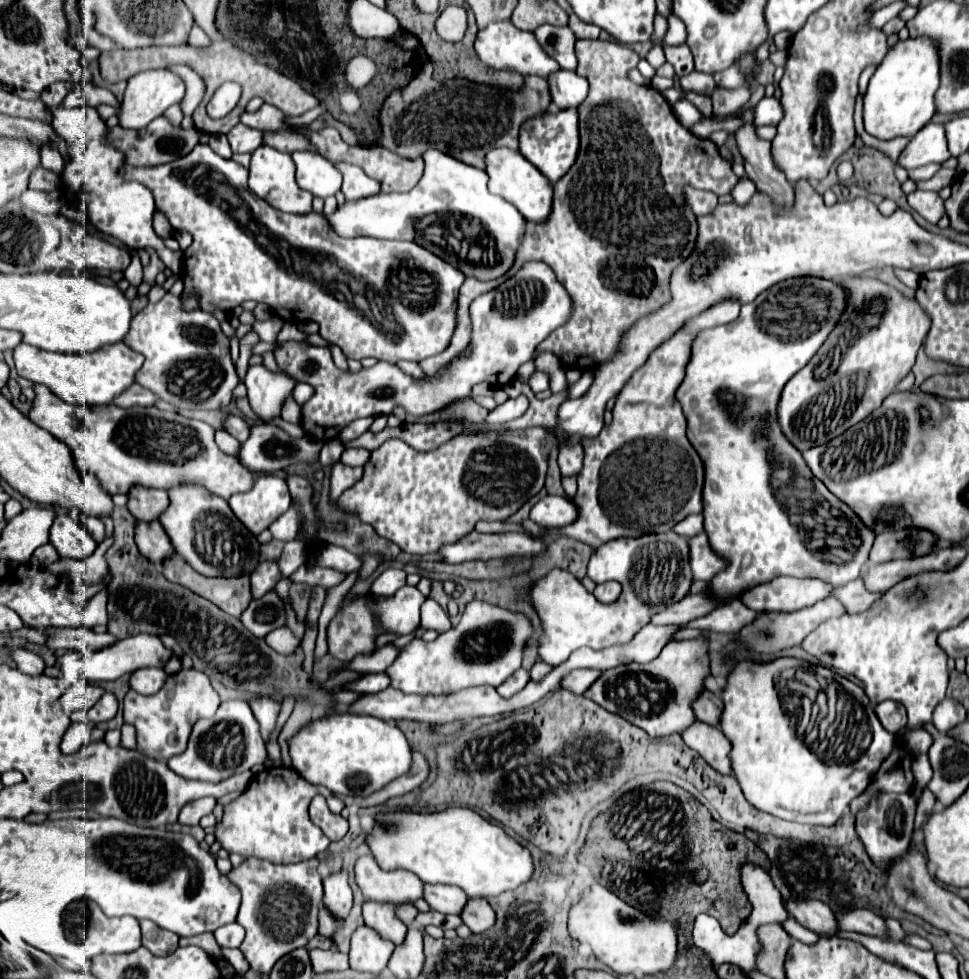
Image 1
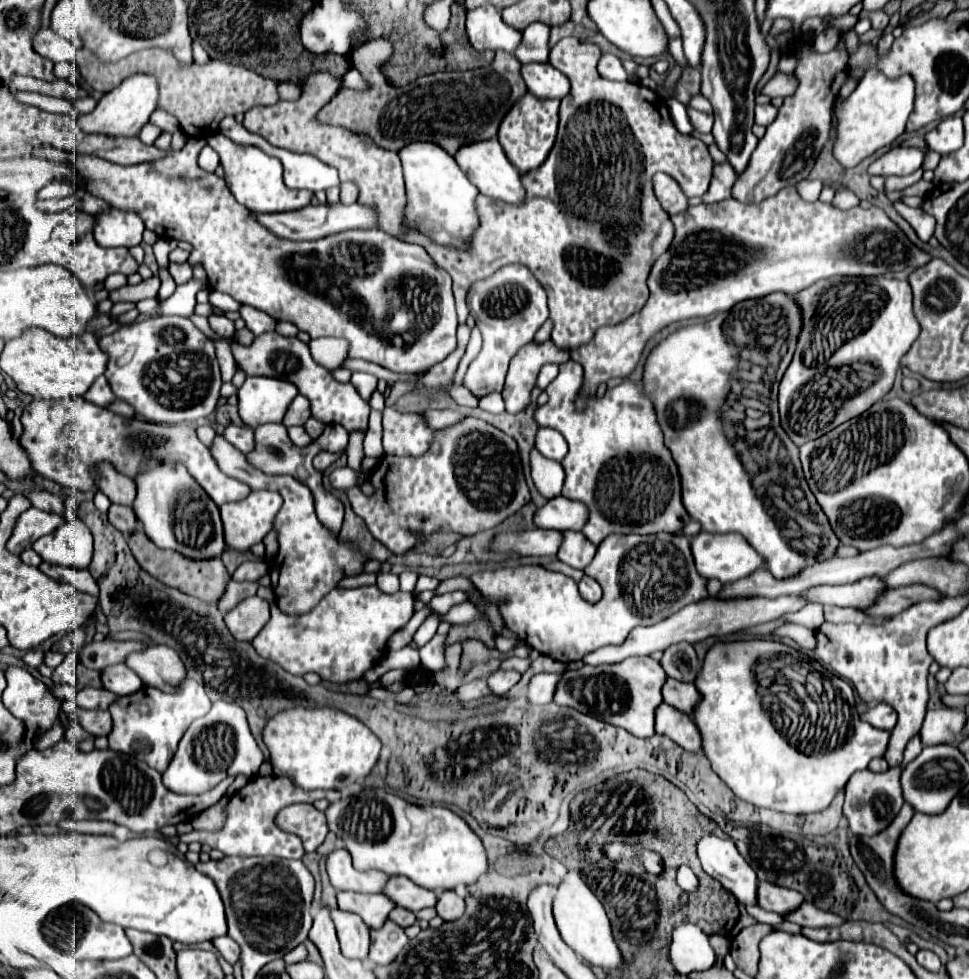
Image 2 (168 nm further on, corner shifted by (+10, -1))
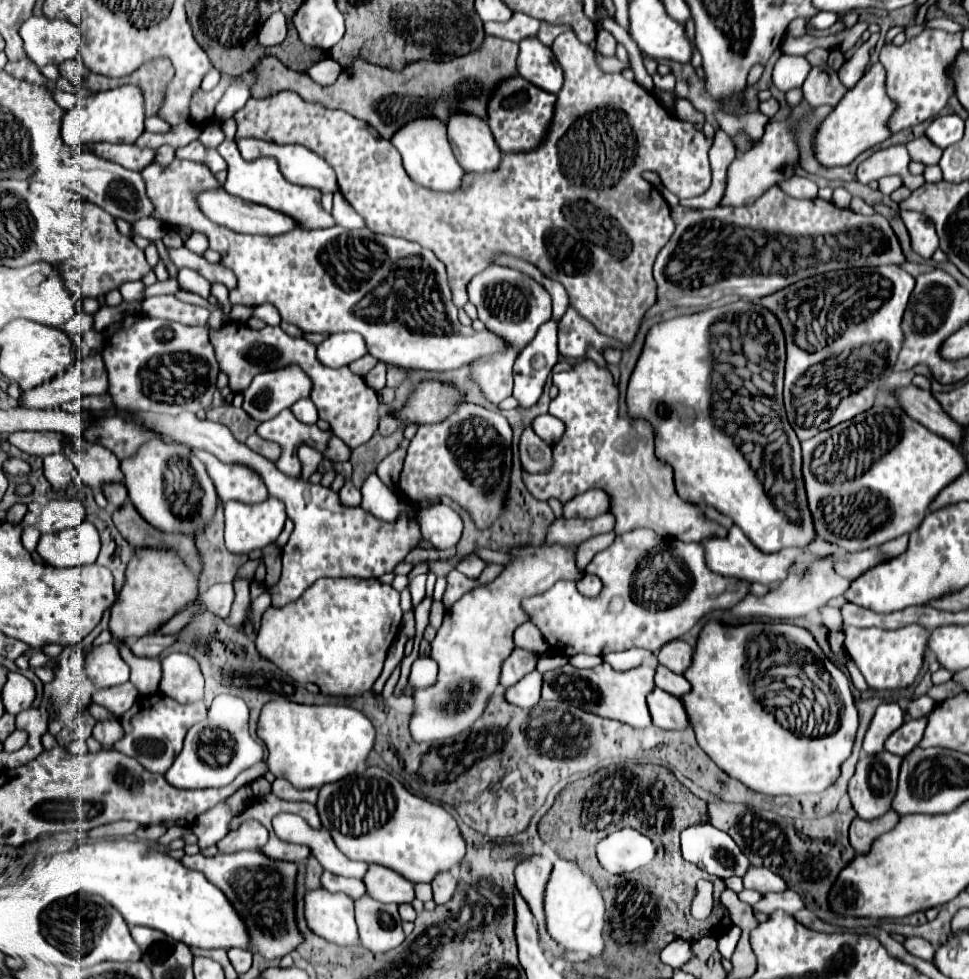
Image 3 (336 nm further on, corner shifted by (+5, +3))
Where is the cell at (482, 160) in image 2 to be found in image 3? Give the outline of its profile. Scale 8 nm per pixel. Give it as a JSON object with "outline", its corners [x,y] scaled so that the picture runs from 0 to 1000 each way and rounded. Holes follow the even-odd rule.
{"outline":[[[465,120],[465,128],[461,128],[461,136],[472,164],[482,177],[507,177],[515,173],[517,152],[501,124],[494,124],[494,120]]]}

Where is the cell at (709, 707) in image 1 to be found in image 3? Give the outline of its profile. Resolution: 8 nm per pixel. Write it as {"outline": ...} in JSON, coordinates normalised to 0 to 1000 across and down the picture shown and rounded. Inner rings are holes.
{"outline":[[[678,681],[678,687],[676,687],[676,698],[680,704],[697,710],[697,712],[705,712],[713,706],[713,700],[711,696],[705,692],[705,689],[699,689],[695,685],[690,685],[688,681]]]}

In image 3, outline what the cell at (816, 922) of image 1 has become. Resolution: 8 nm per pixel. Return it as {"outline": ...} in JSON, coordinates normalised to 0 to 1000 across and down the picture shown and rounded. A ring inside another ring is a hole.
{"outline":[[[775,886],[767,896],[767,904],[769,904],[769,908],[779,908],[787,914],[808,912],[814,908],[812,902],[804,894],[800,894],[798,890],[794,890],[789,886]]]}

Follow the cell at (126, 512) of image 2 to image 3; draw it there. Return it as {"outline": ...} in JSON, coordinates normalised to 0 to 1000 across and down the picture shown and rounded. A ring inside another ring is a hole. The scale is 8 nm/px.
{"outline":[[[110,495],[110,499],[106,499],[106,506],[110,508],[110,512],[115,514],[115,518],[119,522],[125,520],[133,510],[133,504],[131,504],[129,495]]]}

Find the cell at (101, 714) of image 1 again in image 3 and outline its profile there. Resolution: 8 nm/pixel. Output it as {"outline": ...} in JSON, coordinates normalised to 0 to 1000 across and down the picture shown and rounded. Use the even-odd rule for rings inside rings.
{"outline":[[[108,734],[102,736],[96,743],[96,753],[106,761],[106,763],[117,763],[117,759],[127,751],[127,745],[121,734]]]}

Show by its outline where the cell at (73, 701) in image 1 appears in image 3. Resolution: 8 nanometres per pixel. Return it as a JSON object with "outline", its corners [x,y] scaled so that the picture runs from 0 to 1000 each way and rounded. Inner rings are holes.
{"outline":[[[127,698],[127,700],[119,700],[119,702],[98,704],[96,706],[96,716],[106,720],[119,732],[123,732],[131,724],[135,724],[135,720],[139,718],[139,712],[143,712],[143,708],[137,702],[137,698]]]}

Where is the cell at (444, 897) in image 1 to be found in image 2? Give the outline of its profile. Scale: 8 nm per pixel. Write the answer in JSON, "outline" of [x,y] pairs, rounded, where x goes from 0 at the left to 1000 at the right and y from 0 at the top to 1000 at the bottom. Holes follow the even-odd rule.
{"outline":[[[415,894],[402,896],[402,900],[398,902],[398,908],[394,908],[394,910],[398,916],[402,916],[402,920],[407,920],[407,924],[423,928],[425,933],[431,933],[438,926],[450,924],[450,912],[448,910],[431,906]]]}

